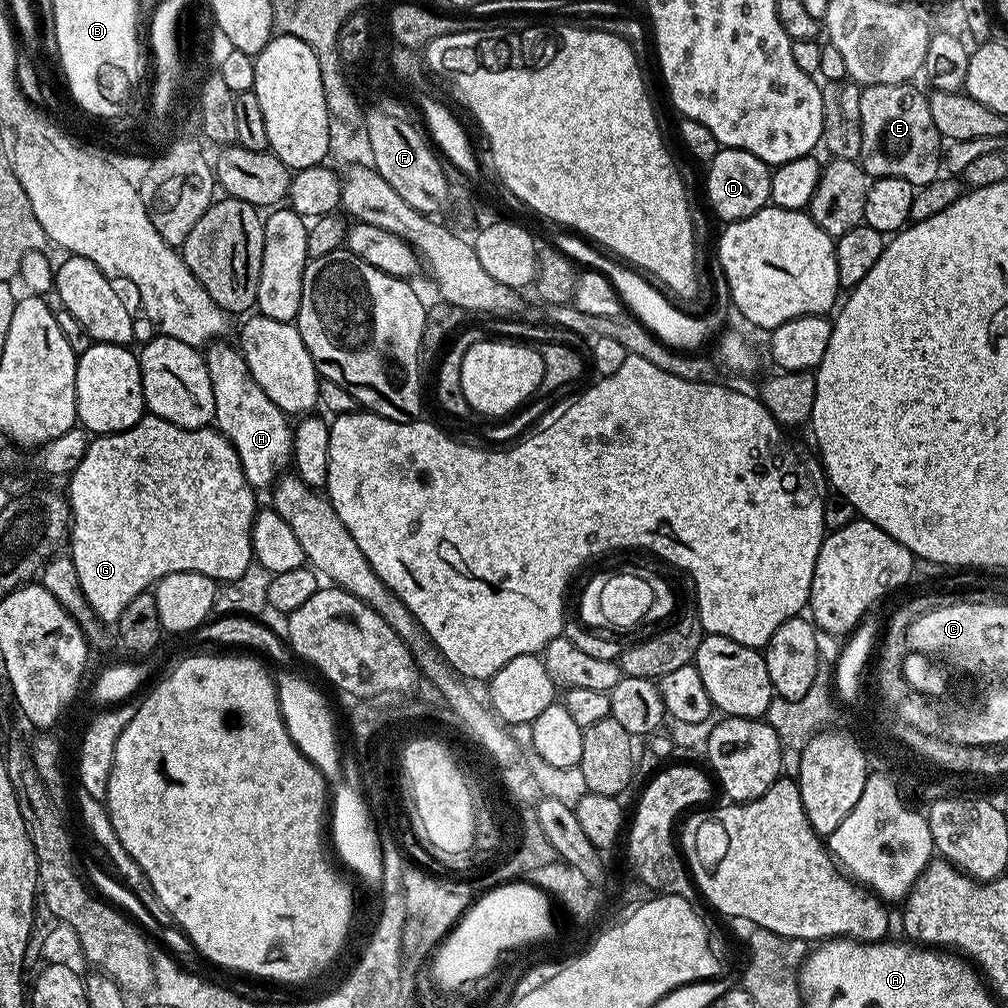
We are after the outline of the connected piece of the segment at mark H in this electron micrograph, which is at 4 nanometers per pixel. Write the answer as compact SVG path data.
M213 342L207 345L203 353L214 392L214 424L234 446L242 462L242 470L253 489L268 490L292 460L293 425L286 413L270 402L270 398L266 398L266 390L254 382L250 366L246 366L246 358L239 347L235 343L224 343L228 342Z

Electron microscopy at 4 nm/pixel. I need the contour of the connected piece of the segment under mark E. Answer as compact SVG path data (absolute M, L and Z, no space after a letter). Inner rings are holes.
M870 84L861 87L861 154L859 163L864 165L869 177L885 176L902 178L910 182L913 189L925 188L927 184L936 184L936 175L940 172L940 145L942 139L928 106L929 97L918 89L906 84Z

